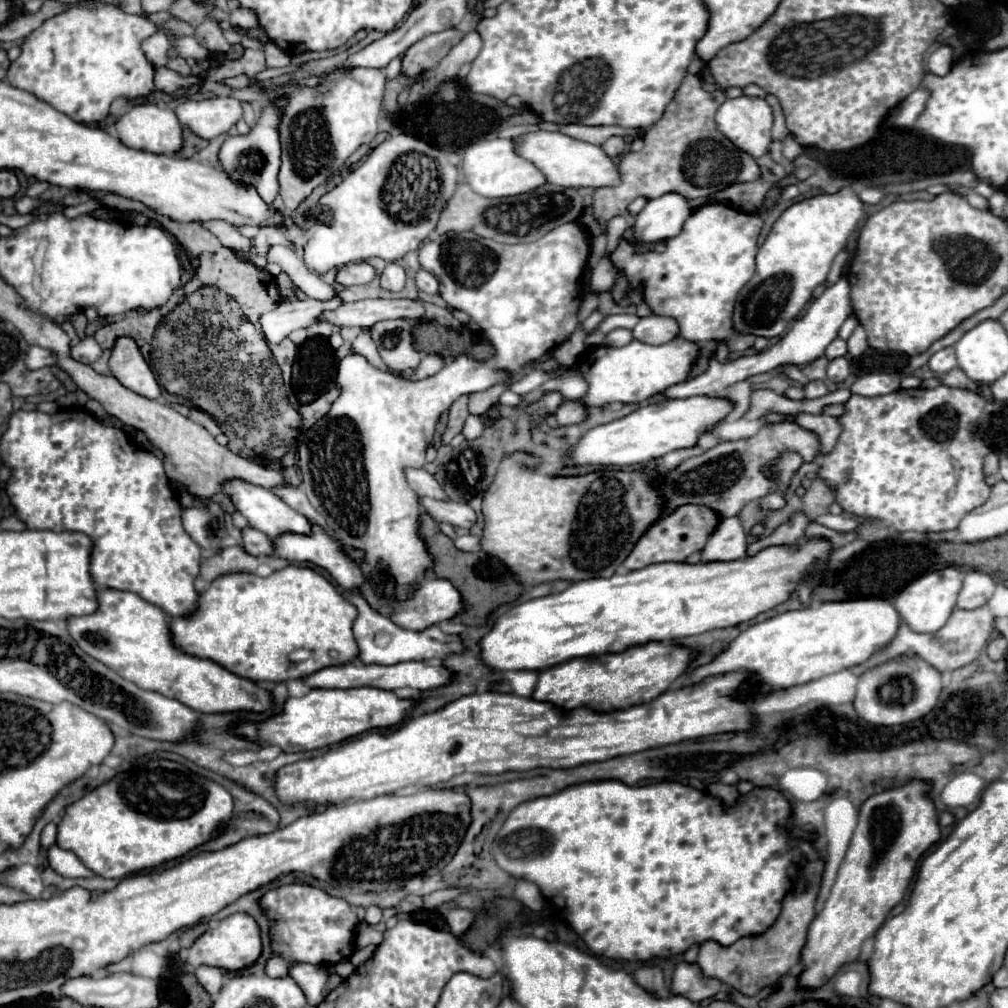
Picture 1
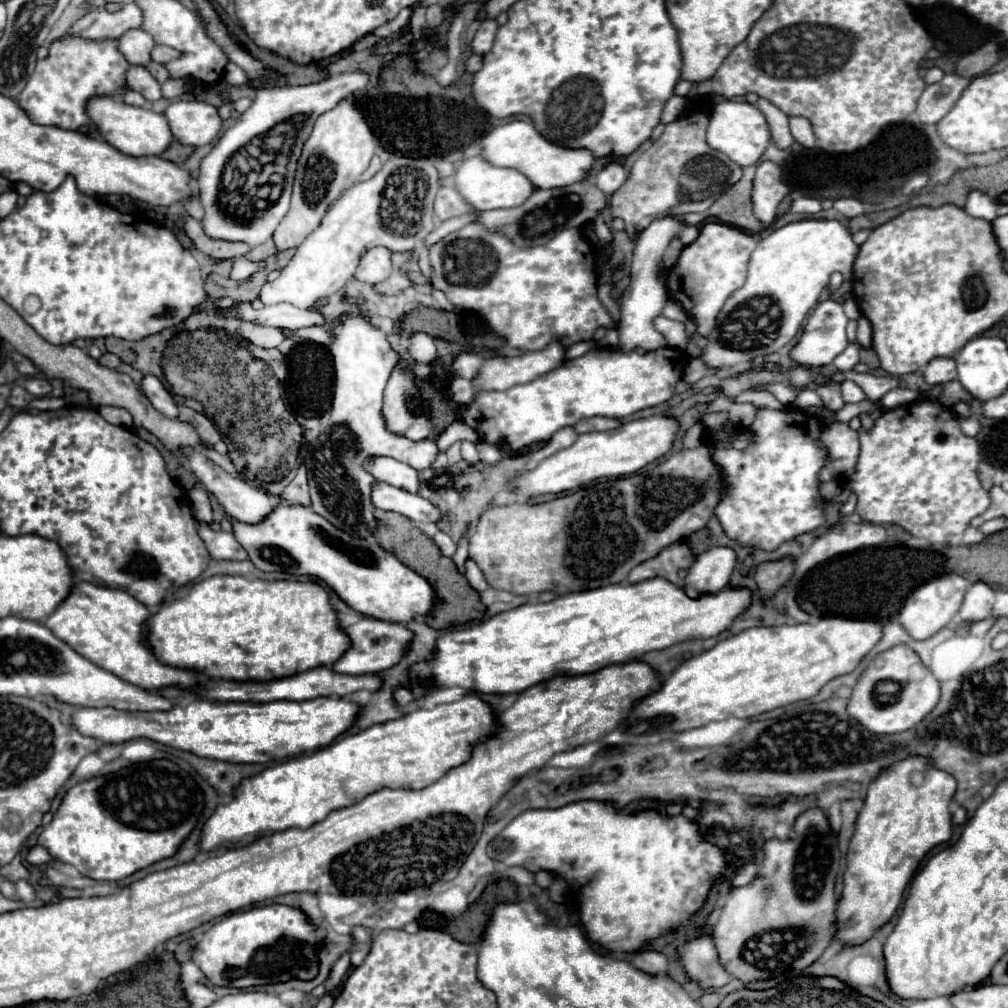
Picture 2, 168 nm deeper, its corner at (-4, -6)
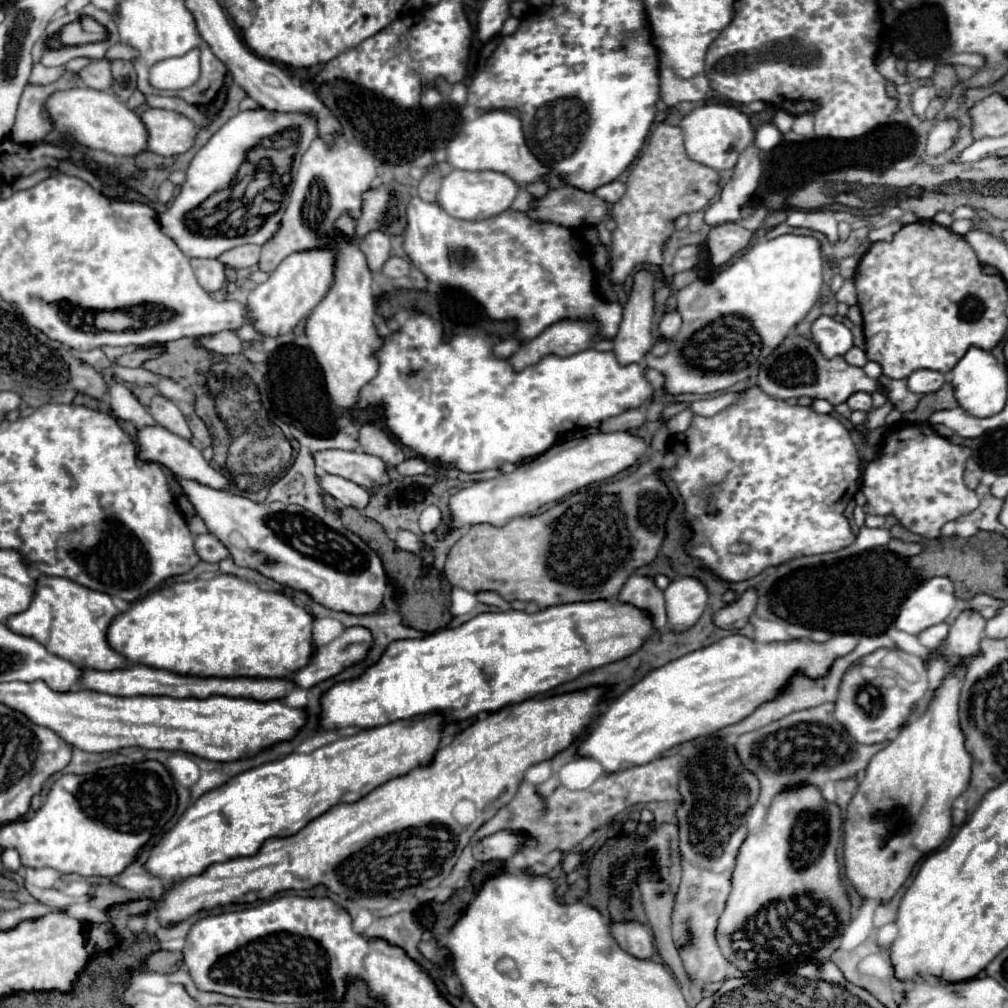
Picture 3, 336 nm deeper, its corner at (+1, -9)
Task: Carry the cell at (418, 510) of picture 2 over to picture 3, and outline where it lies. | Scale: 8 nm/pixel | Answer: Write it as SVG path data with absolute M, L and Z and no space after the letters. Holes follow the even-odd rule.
M316 470L318 486L324 494L342 502L344 506L352 506L356 510L364 510L364 502L368 502L368 490L348 482L346 478L336 478L332 474L324 474L324 470Z

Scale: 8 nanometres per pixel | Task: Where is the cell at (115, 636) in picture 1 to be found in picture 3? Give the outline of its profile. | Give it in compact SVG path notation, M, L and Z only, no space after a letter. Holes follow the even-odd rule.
M38 576L30 606L20 614L10 616L4 626L20 636L34 638L48 652L72 662L74 666L100 666L100 670L108 670L108 666L120 666L120 662L124 662L106 640L108 622L112 622L116 614L120 614L118 608L104 592L88 590L68 578Z

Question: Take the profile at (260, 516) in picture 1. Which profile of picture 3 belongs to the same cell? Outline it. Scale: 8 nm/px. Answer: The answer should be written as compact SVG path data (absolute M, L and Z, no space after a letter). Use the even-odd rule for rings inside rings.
M142 426L142 428L138 428L138 458L144 462L158 462L158 464L170 468L180 478L196 480L200 484L206 484L206 486L212 486L218 490L228 490L228 486L230 486L228 480L202 458L202 452L198 448L194 448L188 440L172 434L164 426Z

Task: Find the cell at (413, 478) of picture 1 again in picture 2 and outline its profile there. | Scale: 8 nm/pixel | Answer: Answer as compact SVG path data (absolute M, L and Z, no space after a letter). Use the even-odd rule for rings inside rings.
M389 457L369 459L369 463L365 463L365 469L371 475L375 475L377 481L405 489L409 493L419 493L419 489L423 485L419 479L419 473L413 467L409 467L407 463L389 459Z

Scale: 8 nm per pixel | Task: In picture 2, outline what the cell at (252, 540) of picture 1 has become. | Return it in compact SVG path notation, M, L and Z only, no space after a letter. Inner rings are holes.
M201 521L197 523L197 531L199 531L199 537L203 539L203 543L213 559L245 561L249 557L233 533L213 531L213 529L209 529L207 523L201 523Z

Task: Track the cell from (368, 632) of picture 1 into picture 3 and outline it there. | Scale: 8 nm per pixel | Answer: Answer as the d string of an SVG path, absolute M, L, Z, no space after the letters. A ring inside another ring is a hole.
M360 626L348 628L328 646L316 648L310 662L294 672L290 680L298 688L310 688L326 678L336 676L342 668L362 660L368 654L368 646L372 646L372 634L368 634L368 630Z

